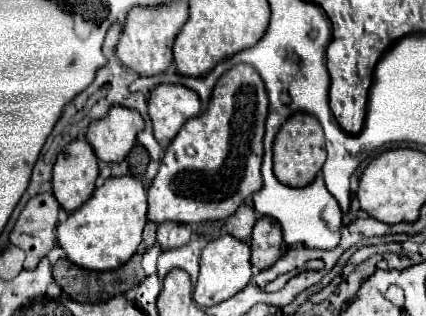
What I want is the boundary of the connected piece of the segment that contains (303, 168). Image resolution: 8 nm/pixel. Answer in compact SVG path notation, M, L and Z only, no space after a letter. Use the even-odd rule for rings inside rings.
M306 112L292 114L280 128L274 140L274 174L276 178L286 186L306 186L310 184L322 164L326 162L326 150L324 150L324 132L320 122Z

